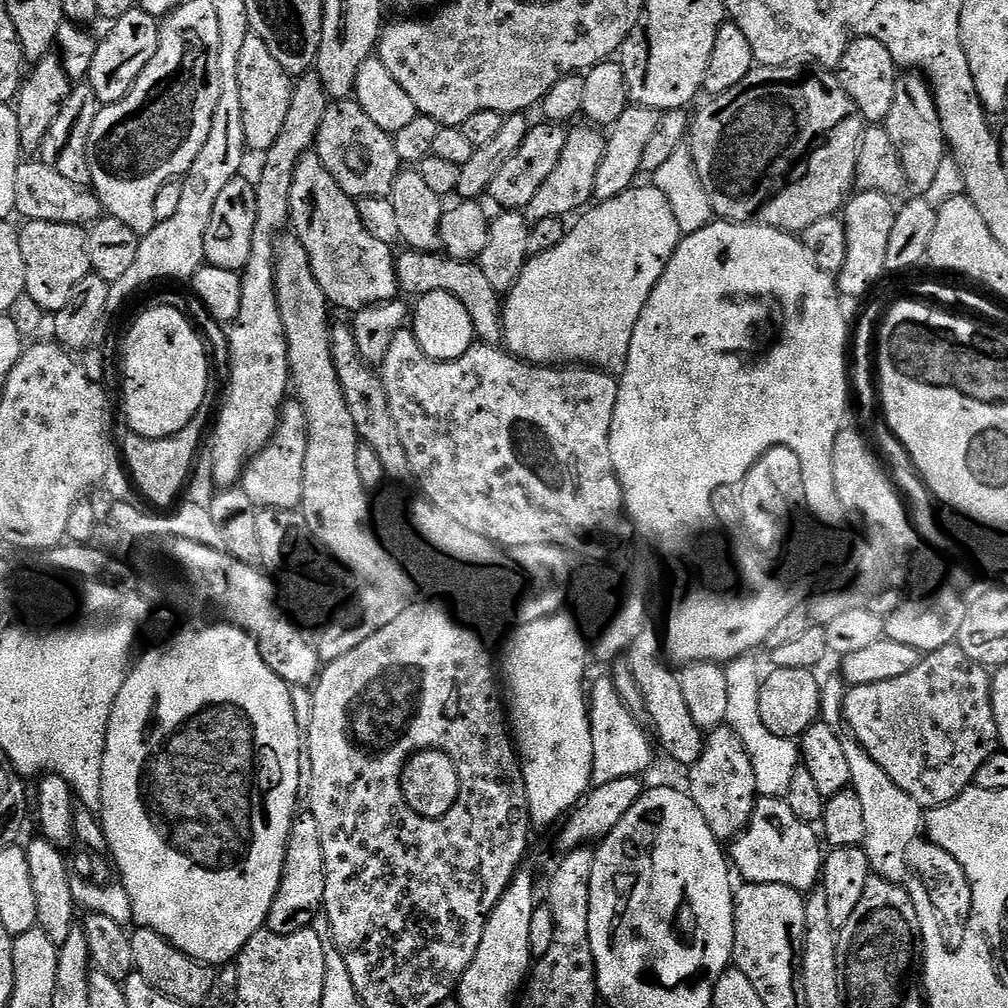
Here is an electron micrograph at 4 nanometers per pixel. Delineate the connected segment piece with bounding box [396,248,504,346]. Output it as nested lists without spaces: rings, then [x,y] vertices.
[[[413,248],[404,250],[396,256],[396,277],[400,283],[400,292],[413,292],[419,298],[431,292],[454,294],[462,306],[466,306],[466,314],[474,322],[478,322],[478,336],[483,343],[499,345],[504,339],[504,314],[502,296],[494,290],[493,284],[482,274],[476,260],[459,260],[450,258],[443,251],[419,252]]]

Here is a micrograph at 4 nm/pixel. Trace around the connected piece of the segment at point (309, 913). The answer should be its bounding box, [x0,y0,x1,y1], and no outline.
[267,810,326,934]

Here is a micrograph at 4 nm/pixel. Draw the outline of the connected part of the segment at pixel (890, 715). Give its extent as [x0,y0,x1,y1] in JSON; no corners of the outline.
[843,642,1000,810]

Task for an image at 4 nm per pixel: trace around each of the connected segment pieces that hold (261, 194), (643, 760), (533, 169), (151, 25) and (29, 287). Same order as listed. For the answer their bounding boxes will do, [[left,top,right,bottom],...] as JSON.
[[210,70,329,486],[588,677,652,786],[486,123,569,210],[87,6,161,105],[19,220,93,314]]

